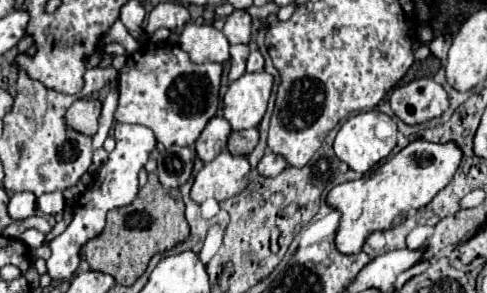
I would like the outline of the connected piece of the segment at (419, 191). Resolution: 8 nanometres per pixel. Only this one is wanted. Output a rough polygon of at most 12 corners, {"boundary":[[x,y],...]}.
{"boundary":[[414,140],[332,188],[340,254],[424,208],[462,152]]}

